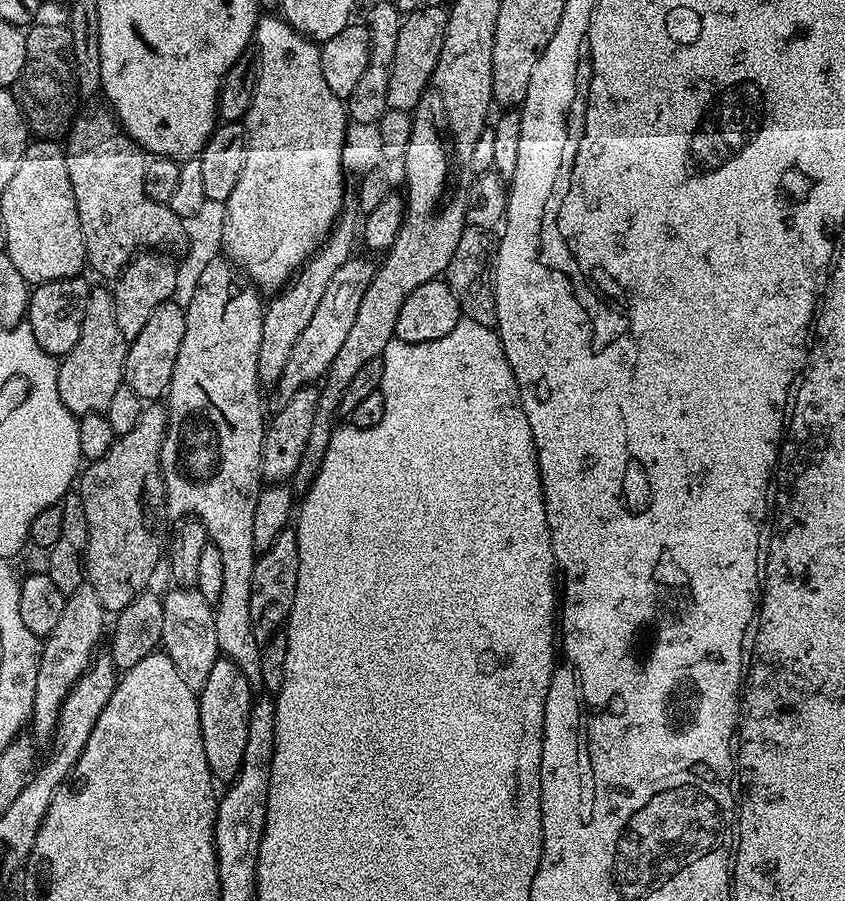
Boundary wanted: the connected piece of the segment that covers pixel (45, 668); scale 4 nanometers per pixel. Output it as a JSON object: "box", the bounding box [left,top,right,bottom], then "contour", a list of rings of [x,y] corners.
{"box":[30,582,106,741],"contour":[[[86,582],[66,597],[61,620],[55,624],[54,630],[50,630],[48,636],[43,637],[40,665],[38,666],[38,686],[34,686],[34,706],[30,717],[30,732],[37,741],[51,741],[55,737],[61,706],[66,702],[70,690],[80,681],[82,674],[92,665],[92,661],[97,655],[98,649],[96,647],[99,646],[100,635],[104,632],[104,619],[106,619],[106,613],[102,602],[98,600],[98,594],[94,592],[92,585]]]}

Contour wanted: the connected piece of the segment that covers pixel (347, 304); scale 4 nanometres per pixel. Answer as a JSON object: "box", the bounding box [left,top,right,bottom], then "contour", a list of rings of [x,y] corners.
{"box":[271,254,376,409],"contour":[[[356,254],[346,262],[342,262],[342,266],[338,266],[334,278],[330,278],[330,282],[326,282],[326,291],[322,293],[318,307],[314,309],[314,315],[310,317],[310,323],[306,326],[306,330],[302,330],[298,342],[294,342],[294,350],[290,350],[290,359],[286,362],[286,370],[282,370],[282,378],[278,382],[277,388],[280,389],[277,390],[276,397],[272,400],[271,407],[273,409],[286,406],[288,399],[297,390],[328,375],[330,362],[334,362],[334,357],[338,354],[342,341],[348,337],[350,326],[354,326],[358,306],[362,306],[362,297],[366,295],[366,290],[374,278],[376,270],[375,263],[371,264],[370,261],[363,260],[359,254]]]}

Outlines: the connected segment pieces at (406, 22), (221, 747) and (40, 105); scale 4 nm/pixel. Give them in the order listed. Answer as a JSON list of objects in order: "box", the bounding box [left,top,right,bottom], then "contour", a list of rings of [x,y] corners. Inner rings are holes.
[{"box":[386,2,448,113],"contour":[[[428,2],[423,8],[409,12],[401,19],[398,43],[394,45],[394,62],[390,66],[390,86],[386,90],[389,108],[411,113],[419,106],[420,99],[428,89],[428,83],[434,74],[434,66],[438,66],[438,58],[442,54],[448,13],[447,7],[439,8],[438,5]]]},{"box":[198,658,254,781],"contour":[[[217,658],[206,686],[198,693],[200,702],[200,729],[202,750],[206,750],[206,762],[212,771],[213,781],[235,780],[242,766],[242,754],[246,754],[246,742],[250,738],[250,710],[254,699],[254,685],[242,674],[240,667],[227,658]]]},{"box":[14,22,78,138],"contour":[[[36,22],[27,29],[26,32],[26,66],[22,66],[22,74],[14,85],[14,95],[20,109],[24,111],[24,118],[28,122],[28,127],[37,137],[40,138],[60,138],[69,131],[77,115],[78,95],[75,78],[75,56],[74,39],[67,23],[60,24],[40,24]]]}]

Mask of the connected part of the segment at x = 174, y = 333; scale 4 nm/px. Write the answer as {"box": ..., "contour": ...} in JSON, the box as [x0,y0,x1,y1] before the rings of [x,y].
{"box":[124,302,186,402],"contour":[[[176,302],[158,306],[158,310],[150,314],[142,334],[138,334],[138,338],[128,345],[124,384],[145,402],[159,401],[168,391],[174,374],[174,362],[178,362],[178,350],[182,346],[182,334],[186,334],[184,313],[185,309],[181,305],[179,308]]]}

